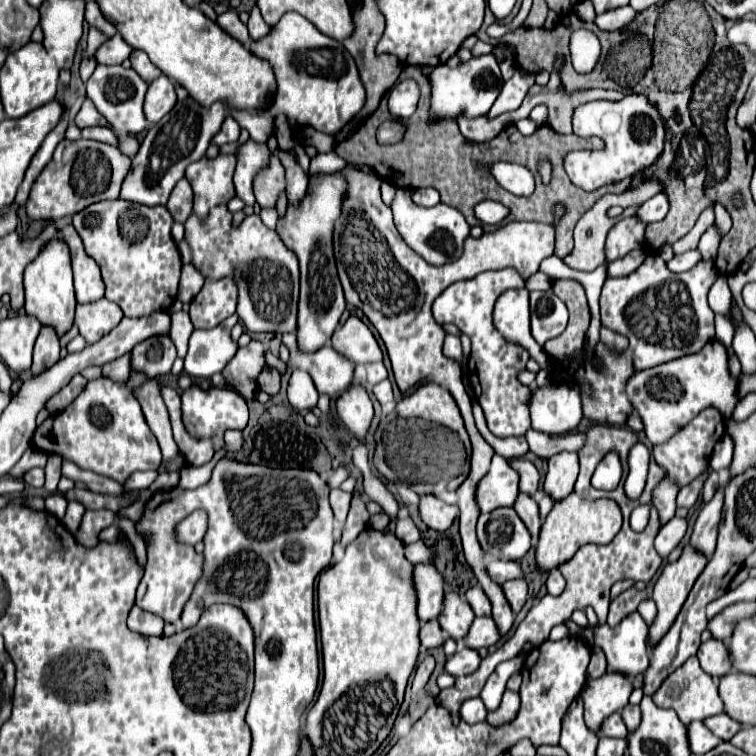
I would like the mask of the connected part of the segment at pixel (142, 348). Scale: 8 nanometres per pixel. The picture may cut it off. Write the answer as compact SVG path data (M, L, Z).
M169 336L149 338L131 352L131 372L145 374L147 378L165 376L171 372L177 354Z

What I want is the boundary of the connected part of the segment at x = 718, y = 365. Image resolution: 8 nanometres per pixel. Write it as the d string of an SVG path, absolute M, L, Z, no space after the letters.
M709 340L709 344L705 344L695 354L687 354L649 370L635 372L627 380L625 390L629 402L643 420L643 430L651 444L663 444L669 440L669 436L673 436L673 432L689 424L689 420L693 420L709 406L715 406L725 418L731 418L737 404L737 378L731 378L727 372L727 352L719 340Z

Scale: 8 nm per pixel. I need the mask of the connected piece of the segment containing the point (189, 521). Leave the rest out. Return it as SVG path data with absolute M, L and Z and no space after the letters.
M197 510L197 512L189 514L187 518L183 518L181 522L177 522L175 540L181 544L197 544L203 540L205 528L207 528L207 516L205 516L205 512Z

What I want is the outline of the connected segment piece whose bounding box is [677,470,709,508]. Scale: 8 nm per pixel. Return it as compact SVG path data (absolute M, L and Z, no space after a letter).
M705 470L705 472L703 472L701 476L697 476L693 482L689 482L687 486L683 486L683 488L679 490L679 496L677 496L677 506L691 508L691 506L695 504L697 496L699 496L699 492L701 492L703 482L707 480L707 476L709 476L709 470Z

